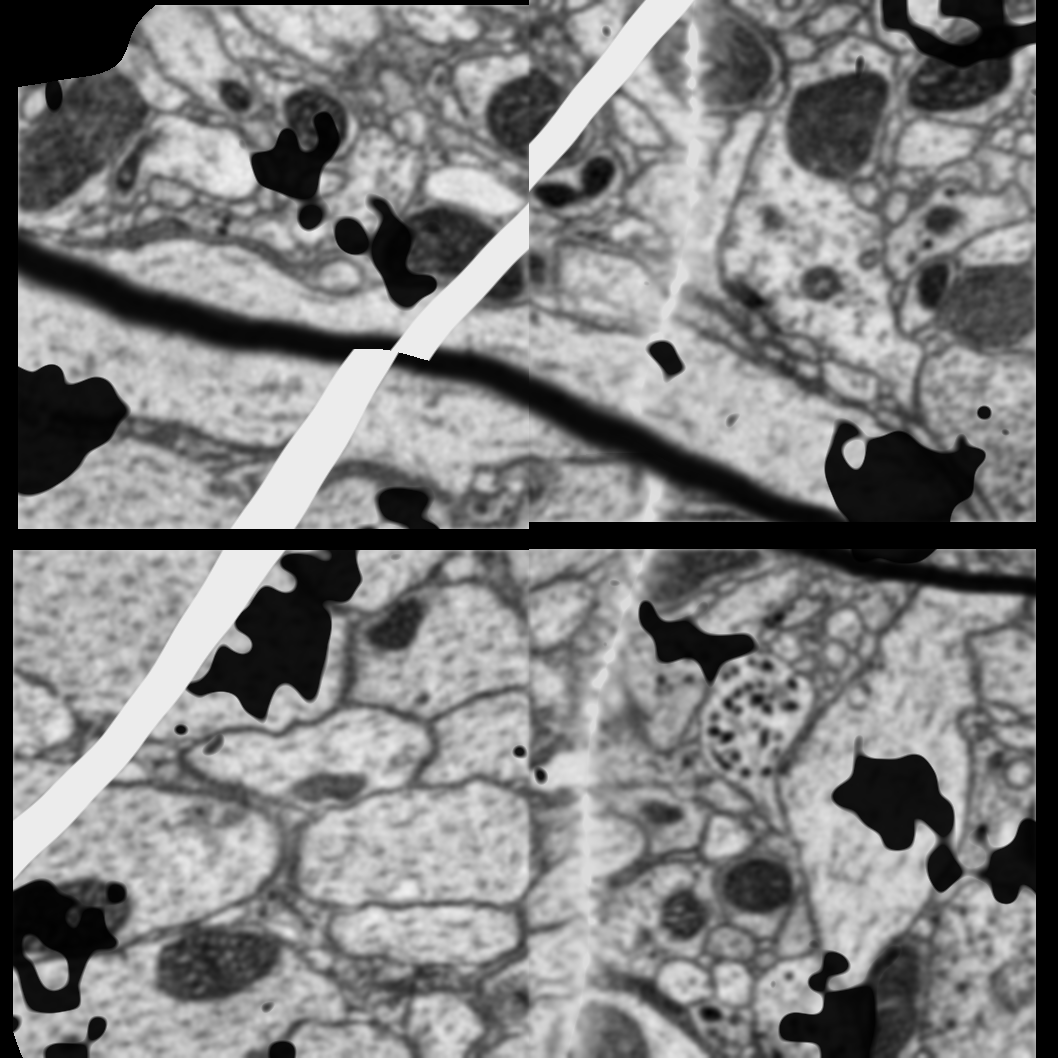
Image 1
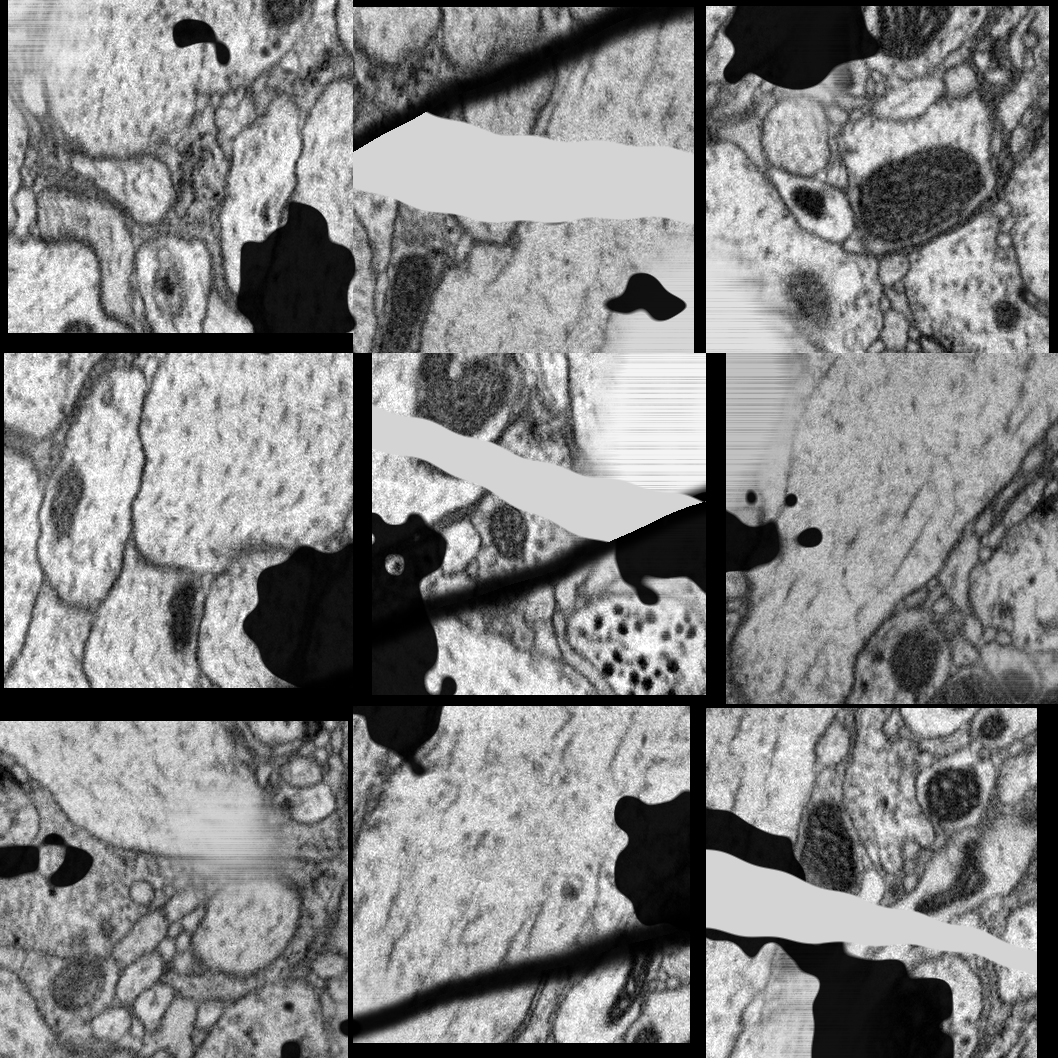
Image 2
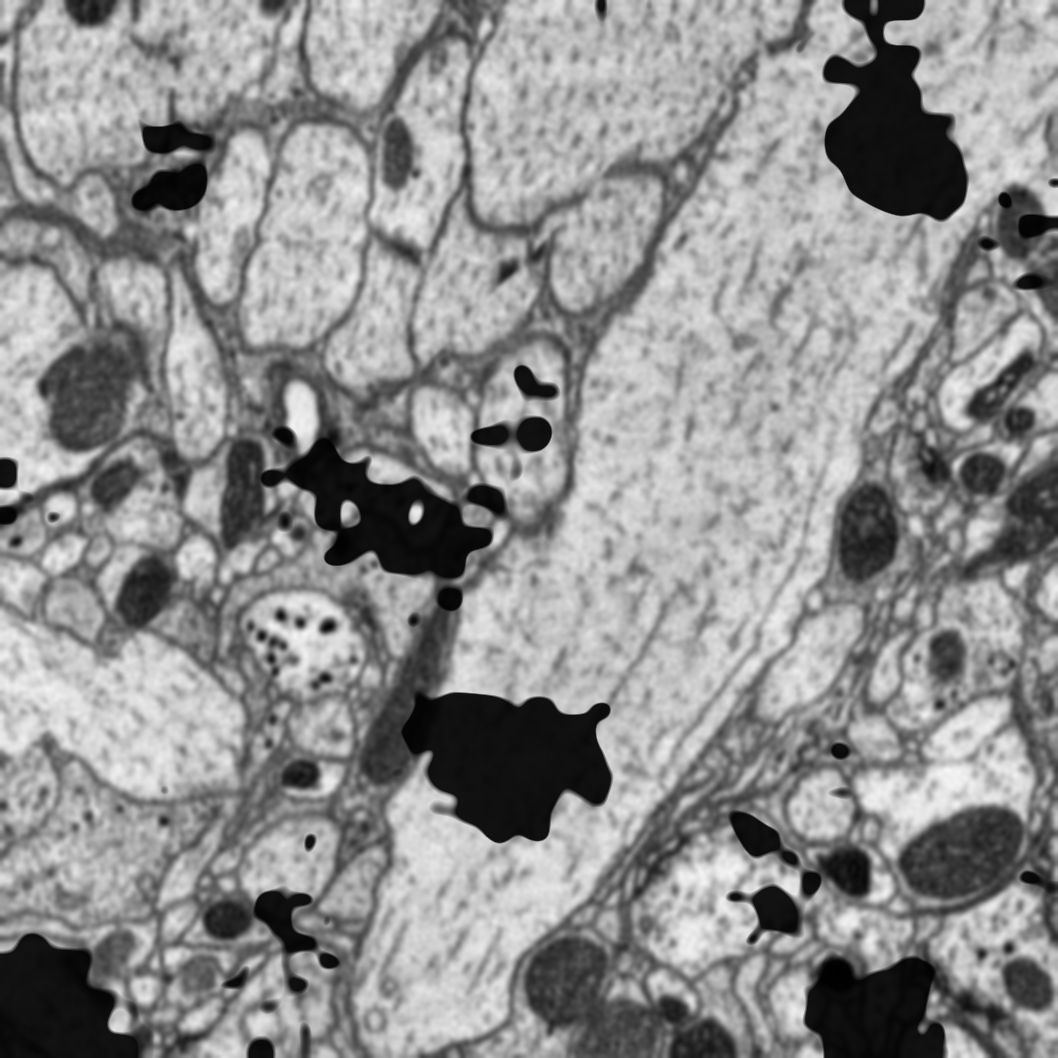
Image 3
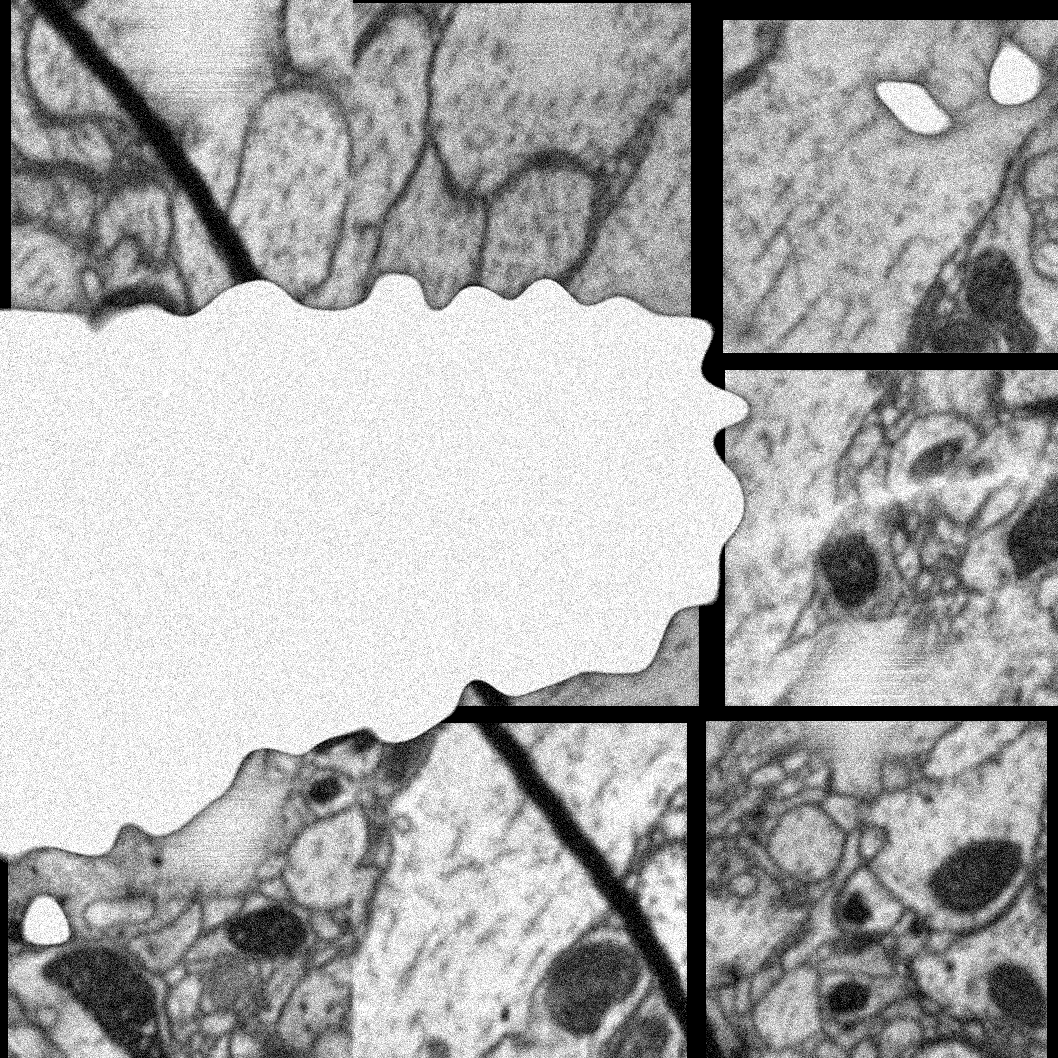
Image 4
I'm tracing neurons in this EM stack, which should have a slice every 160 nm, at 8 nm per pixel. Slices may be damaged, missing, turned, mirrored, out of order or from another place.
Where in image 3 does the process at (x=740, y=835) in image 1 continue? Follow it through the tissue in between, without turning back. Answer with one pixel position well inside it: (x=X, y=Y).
(x=198, y=556)

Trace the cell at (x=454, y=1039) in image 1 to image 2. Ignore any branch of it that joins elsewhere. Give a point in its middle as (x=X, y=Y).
(x=143, y=186)

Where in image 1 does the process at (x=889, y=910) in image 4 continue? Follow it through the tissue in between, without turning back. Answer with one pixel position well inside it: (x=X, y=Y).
(x=707, y=216)

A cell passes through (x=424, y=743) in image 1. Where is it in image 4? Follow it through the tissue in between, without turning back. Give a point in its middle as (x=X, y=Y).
(x=377, y=129)

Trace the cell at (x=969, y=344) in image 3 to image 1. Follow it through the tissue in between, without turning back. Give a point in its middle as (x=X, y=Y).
(x=175, y=196)

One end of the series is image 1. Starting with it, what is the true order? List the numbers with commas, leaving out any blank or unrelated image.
1, 2, 3, 4

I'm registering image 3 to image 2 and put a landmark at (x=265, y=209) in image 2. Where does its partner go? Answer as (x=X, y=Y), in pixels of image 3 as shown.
(x=232, y=264)

